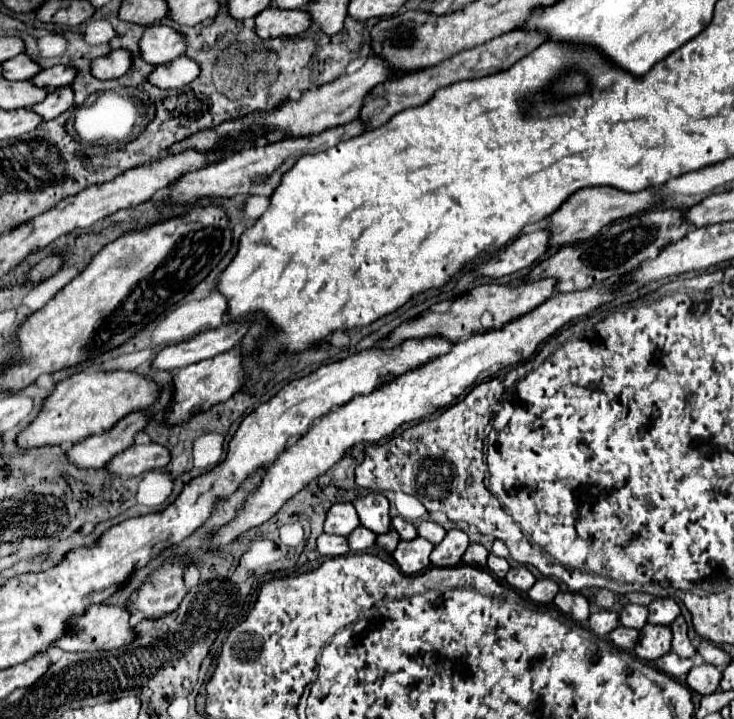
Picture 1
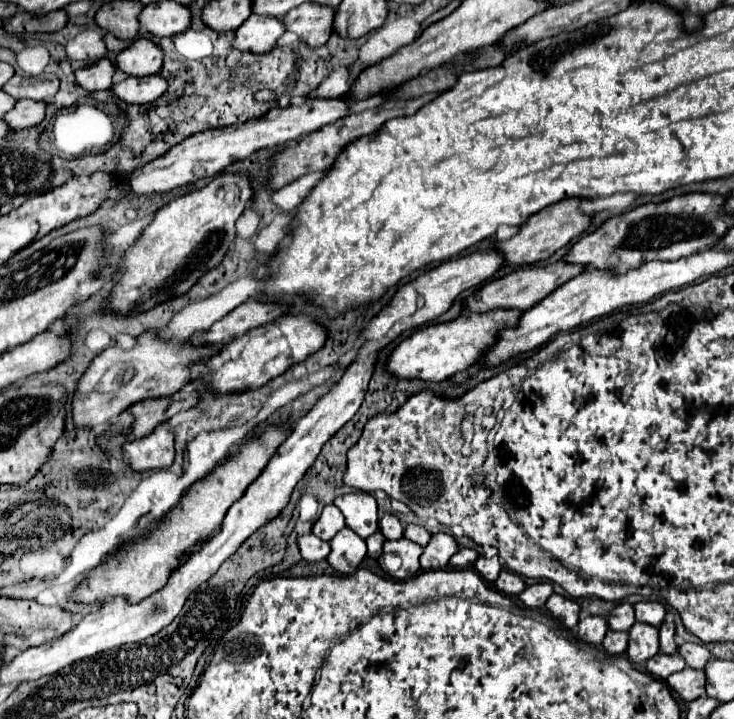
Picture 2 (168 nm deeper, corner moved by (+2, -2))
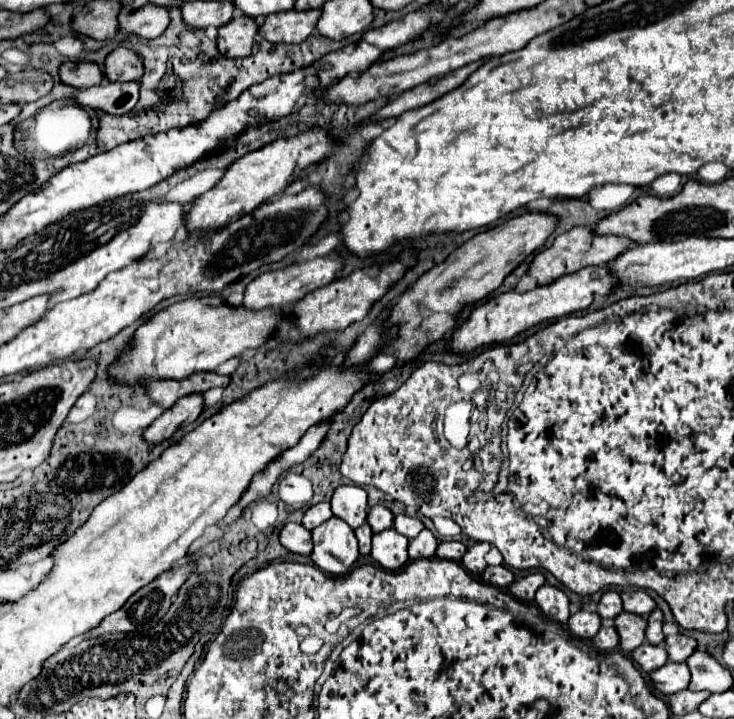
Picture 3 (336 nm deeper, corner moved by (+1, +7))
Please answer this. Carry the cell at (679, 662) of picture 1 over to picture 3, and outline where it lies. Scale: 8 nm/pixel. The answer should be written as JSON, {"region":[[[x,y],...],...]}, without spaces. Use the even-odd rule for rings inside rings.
{"region":[[[644,644],[640,648],[636,648],[632,652],[632,660],[644,670],[658,670],[660,666],[664,666],[668,662],[668,652],[664,650],[664,646],[654,646],[654,644]]]}

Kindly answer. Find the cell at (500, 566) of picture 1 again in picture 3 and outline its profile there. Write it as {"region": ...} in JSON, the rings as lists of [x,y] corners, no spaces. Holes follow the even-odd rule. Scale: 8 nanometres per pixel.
{"region":[[[488,542],[474,544],[474,546],[468,548],[468,552],[464,554],[464,558],[462,558],[462,566],[464,566],[468,572],[472,572],[474,576],[480,576],[480,574],[484,572],[484,568],[488,566],[486,560],[484,560],[484,556],[488,554],[490,548],[492,548],[492,546],[490,546]]]}

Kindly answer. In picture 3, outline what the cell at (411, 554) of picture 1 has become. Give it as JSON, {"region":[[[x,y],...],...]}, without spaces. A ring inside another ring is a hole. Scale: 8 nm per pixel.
{"region":[[[394,528],[374,534],[370,556],[386,570],[400,570],[408,562],[408,538]]]}

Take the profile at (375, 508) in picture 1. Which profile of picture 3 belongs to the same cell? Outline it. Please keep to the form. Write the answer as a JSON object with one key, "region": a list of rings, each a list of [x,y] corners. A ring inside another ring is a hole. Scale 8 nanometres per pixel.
{"region":[[[340,486],[330,500],[334,516],[342,518],[350,528],[358,528],[368,516],[368,494],[360,486]]]}

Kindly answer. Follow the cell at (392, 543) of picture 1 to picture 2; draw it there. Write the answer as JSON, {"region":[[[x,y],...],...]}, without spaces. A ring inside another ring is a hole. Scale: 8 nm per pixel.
{"region":[[[377,531],[377,533],[369,535],[369,537],[365,539],[365,543],[367,543],[367,555],[373,557],[373,559],[377,559],[377,557],[379,557],[379,551],[381,551],[381,547],[383,547],[383,543],[385,543],[385,539],[383,539],[383,535],[379,535],[379,531]]]}

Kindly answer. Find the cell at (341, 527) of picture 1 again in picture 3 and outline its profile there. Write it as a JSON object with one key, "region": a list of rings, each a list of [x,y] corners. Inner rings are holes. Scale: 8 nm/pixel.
{"region":[[[320,502],[320,504],[314,504],[308,508],[308,512],[304,514],[304,520],[302,520],[302,526],[308,528],[308,530],[314,530],[316,526],[324,524],[326,520],[330,520],[334,514],[332,514],[332,508],[330,508],[330,502]]]}

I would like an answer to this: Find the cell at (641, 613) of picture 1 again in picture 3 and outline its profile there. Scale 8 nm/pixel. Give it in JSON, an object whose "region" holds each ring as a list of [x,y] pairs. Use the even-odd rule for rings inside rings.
{"region":[[[608,590],[604,592],[602,600],[598,602],[598,614],[602,616],[602,620],[606,622],[612,622],[612,618],[616,618],[616,614],[620,614],[624,608],[622,608],[622,598],[616,590]]]}

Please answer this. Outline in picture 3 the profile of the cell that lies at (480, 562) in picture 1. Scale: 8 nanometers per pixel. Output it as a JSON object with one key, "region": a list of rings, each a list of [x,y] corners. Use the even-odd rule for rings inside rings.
{"region":[[[442,542],[438,546],[438,550],[436,550],[436,556],[460,562],[462,556],[464,556],[464,552],[466,552],[466,546],[462,542]]]}

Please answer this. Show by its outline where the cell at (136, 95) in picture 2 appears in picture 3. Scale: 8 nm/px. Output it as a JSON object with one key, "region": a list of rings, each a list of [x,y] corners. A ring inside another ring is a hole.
{"region":[[[102,82],[74,94],[80,106],[104,110],[108,114],[128,114],[140,100],[140,82]]]}

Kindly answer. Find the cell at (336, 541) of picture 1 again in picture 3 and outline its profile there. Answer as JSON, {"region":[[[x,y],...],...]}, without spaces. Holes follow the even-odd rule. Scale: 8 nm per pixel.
{"region":[[[294,522],[284,524],[280,532],[280,542],[282,546],[286,546],[290,552],[296,552],[296,554],[312,552],[312,534],[302,524],[294,524]]]}

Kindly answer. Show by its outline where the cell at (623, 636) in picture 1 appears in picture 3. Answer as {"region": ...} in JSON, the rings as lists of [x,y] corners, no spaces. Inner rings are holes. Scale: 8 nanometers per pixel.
{"region":[[[606,624],[600,628],[600,632],[592,638],[594,646],[602,652],[610,652],[610,650],[616,650],[618,644],[620,644],[620,638],[616,634],[616,628],[612,624]]]}

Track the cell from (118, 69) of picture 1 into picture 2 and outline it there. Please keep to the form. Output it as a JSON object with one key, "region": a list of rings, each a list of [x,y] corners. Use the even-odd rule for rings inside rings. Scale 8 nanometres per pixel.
{"region":[[[101,59],[93,63],[91,67],[75,71],[75,81],[85,91],[105,91],[111,89],[111,79],[115,75],[115,65],[109,59]]]}

